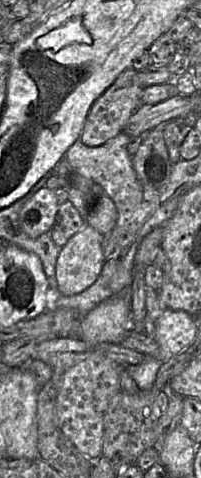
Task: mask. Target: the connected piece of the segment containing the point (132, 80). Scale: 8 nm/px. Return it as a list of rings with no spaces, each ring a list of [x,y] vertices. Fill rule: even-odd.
[[[124,70],[113,84],[92,104],[80,135],[81,142],[90,147],[104,144],[122,132],[131,115],[139,107],[144,88],[139,84],[138,71]]]

